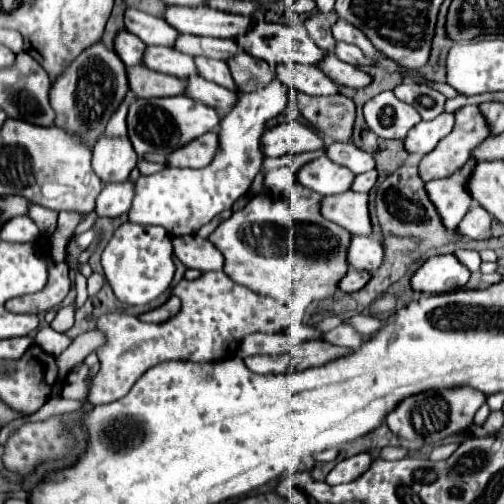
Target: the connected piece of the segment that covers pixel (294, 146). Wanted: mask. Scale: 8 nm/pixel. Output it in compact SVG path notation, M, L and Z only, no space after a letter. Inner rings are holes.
M283 122L261 136L261 150L265 144L265 156L277 158L285 154L325 152L325 142L305 124Z

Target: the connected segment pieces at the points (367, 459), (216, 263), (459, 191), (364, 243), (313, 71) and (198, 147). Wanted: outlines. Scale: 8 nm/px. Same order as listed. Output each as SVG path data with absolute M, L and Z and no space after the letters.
M361 452L357 456L351 456L343 462L339 462L329 474L327 474L327 484L347 484L359 478L359 474L365 474L365 470L373 464L373 456L369 452Z
M177 236L173 238L175 256L187 266L199 272L223 270L223 254L205 238L193 236Z
M471 156L467 164L449 178L437 178L425 186L431 202L435 204L441 218L445 218L443 224L449 230L453 230L453 226L459 226L465 212L471 208L473 200L469 198L469 190L465 190L465 182L469 182L469 174L473 172L475 164L477 160Z
M353 236L349 246L349 266L357 270L377 272L383 262L383 246L381 242L367 236Z
M277 64L275 78L279 78L289 88L295 88L309 96L333 96L339 94L339 86L325 76L315 66L301 66L301 64Z
M207 132L201 138L189 142L181 150L175 150L169 156L169 166L177 168L203 168L213 162L219 150L219 136L215 132Z

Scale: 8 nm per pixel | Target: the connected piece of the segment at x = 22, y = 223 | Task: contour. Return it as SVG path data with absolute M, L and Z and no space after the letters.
M17 216L1 230L1 240L5 242L35 242L39 238L39 228L29 216Z

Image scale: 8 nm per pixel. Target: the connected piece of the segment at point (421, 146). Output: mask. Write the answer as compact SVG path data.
M439 114L433 120L421 120L417 126L413 126L405 138L405 148L407 152L419 152L427 154L431 152L437 142L447 136L453 128L453 114Z

